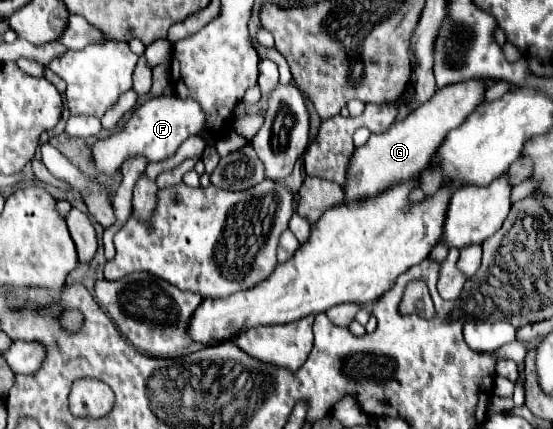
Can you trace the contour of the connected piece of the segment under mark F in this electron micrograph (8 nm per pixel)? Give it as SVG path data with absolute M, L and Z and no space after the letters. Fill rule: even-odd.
M153 97L149 101L145 101L139 109L135 109L133 117L125 123L125 127L107 137L101 139L93 145L93 157L95 157L95 165L101 173L105 175L113 175L117 169L121 169L123 161L127 157L135 157L135 155L143 155L149 161L161 161L167 159L175 153L175 149L191 135L197 135L205 129L205 113L201 109L201 105L191 99L191 97Z

